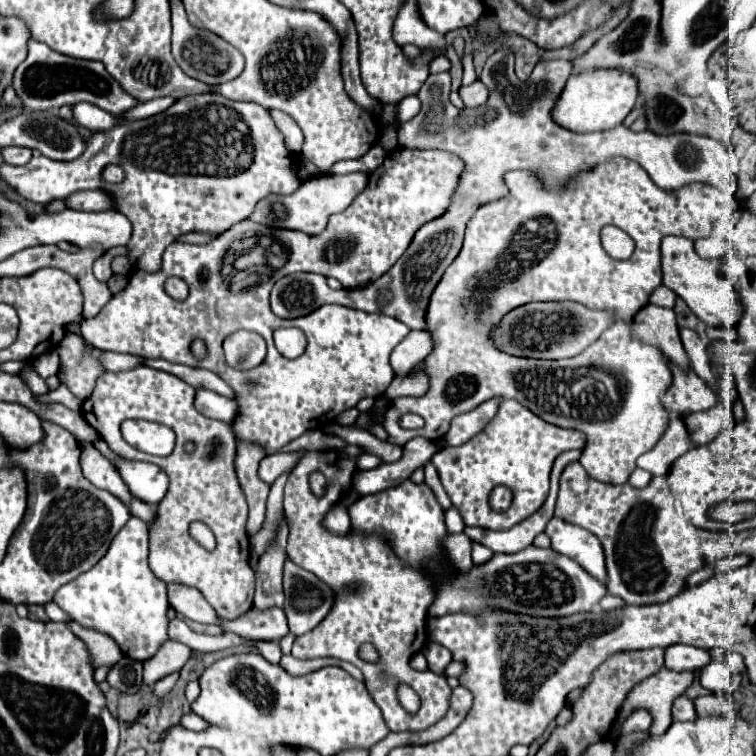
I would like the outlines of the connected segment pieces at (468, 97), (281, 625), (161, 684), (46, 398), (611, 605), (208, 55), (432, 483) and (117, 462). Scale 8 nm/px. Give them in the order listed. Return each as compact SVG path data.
M477 80L471 86L459 88L459 96L461 96L465 106L473 108L473 106L481 106L481 104L485 104L489 100L489 90L481 80Z
M251 608L247 614L235 620L217 616L217 622L223 632L233 632L251 642L277 642L289 632L287 618L281 608L271 608L271 610Z
M173 672L173 674L165 676L165 678L161 678L159 682L155 682L155 684L153 684L153 696L163 698L165 694L169 694L169 692L171 692L171 688L175 686L177 678L179 678L179 672Z
M60 384L56 390L50 393L36 396L36 399L41 403L61 403L75 411L81 410L82 406L82 401L75 397L63 384Z
M607 594L607 596L599 602L599 606L601 606L603 610L617 610L617 608L627 606L627 604L623 602L623 598L617 598L617 596L613 596L613 594Z
M177 16L173 18L173 58L177 60L177 64L181 66L181 70L187 76L197 78L211 86L219 86L223 82L237 78L245 66L243 54L239 54L239 50L233 48L229 42L223 42L223 38L219 38L207 30L193 28L187 22L187 18L177 20Z
M431 460L425 464L425 484L435 492L435 496L439 498L439 504L443 506L443 510L447 510L447 508L451 506L451 500L449 500L445 488L443 488L441 478L439 478L439 474L437 474L437 468L433 466Z
M101 438L95 440L93 444L117 468L117 472L121 474L123 482L127 484L129 492L133 494L133 498L141 498L143 502L155 506L165 496L165 492L169 488L169 478L159 466L149 464L149 462L125 460L117 452L113 452L107 446L107 442L103 442Z

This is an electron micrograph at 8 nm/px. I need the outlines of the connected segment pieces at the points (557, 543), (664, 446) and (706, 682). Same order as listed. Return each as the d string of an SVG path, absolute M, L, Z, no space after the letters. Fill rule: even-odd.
M553 518L545 534L551 538L551 548L555 552L575 560L587 574L595 576L599 582L607 584L607 566L605 554L599 538L581 526L567 524L559 518Z
M681 418L669 420L663 436L659 442L645 454L637 458L637 466L651 472L653 476L665 476L671 468L671 464L683 456L687 450L691 450L689 434L683 426Z
M709 664L701 670L701 684L711 690L711 692L727 692L727 694L733 694L737 688L739 688L739 678L735 678L735 684L733 684L733 676L729 676L729 684L727 678L725 678L725 672L723 672L725 666L715 666L715 664Z

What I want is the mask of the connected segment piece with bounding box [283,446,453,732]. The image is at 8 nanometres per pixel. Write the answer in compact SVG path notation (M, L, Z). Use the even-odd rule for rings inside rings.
M347 446L345 450L339 450L335 454L333 450L325 454L307 452L287 478L283 500L283 508L289 522L287 554L297 566L313 572L335 592L335 604L327 614L327 618L311 632L299 636L293 642L291 654L295 658L333 656L355 664L363 672L365 686L371 698L375 700L375 704L381 708L389 730L419 732L433 726L447 714L453 692L447 684L447 678L431 670L417 672L409 666L409 658L427 644L425 620L427 620L427 608L433 602L433 582L427 576L423 576L421 570L401 562L379 536L361 536L355 532L349 532L345 536L335 536L321 526L323 514L339 500L341 492L349 488L351 474L355 472L355 458L359 456L359 452L363 452L363 448L357 446ZM311 472L321 472L327 478L327 488L323 496L315 496L311 492L309 488ZM353 586L359 586L359 590L351 592ZM363 644L375 646L379 654L377 662L365 662L363 658L359 658L359 648ZM399 684L407 684L419 694L421 698L419 712L409 714L399 704L397 700Z

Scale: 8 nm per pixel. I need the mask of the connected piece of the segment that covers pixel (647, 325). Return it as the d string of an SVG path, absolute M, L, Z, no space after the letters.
M643 306L631 320L631 328L643 342L661 346L673 364L691 370L689 356L681 344L675 312L659 306Z

